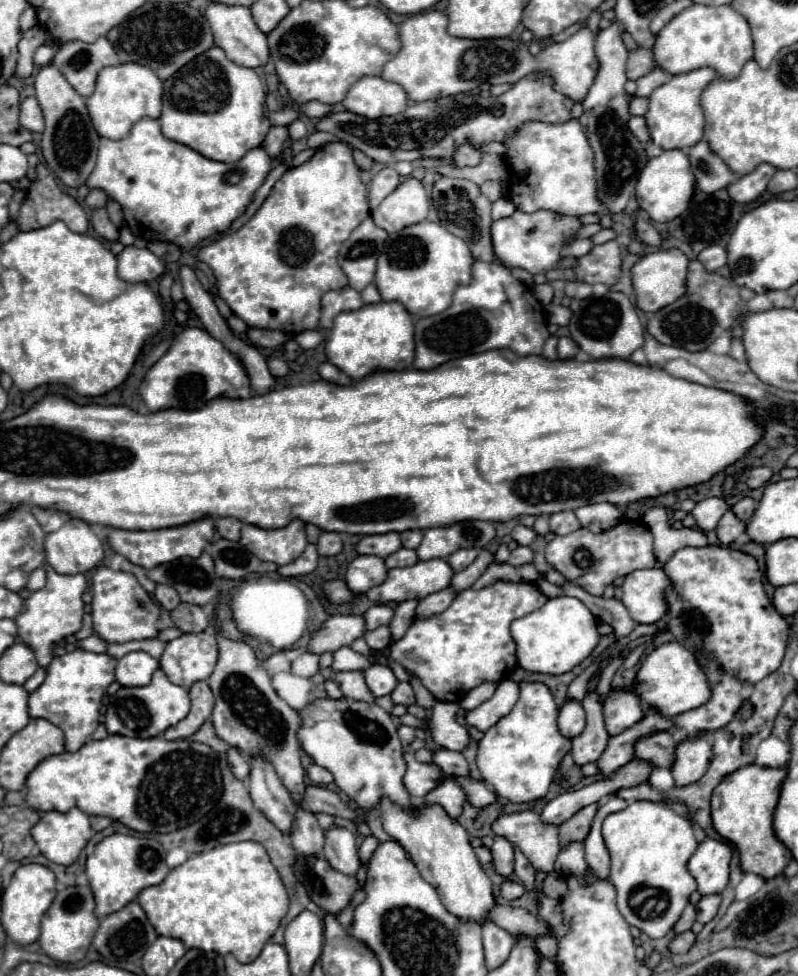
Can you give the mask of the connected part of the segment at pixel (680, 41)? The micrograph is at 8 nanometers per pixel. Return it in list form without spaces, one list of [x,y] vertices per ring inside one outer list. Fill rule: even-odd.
[[[693,4],[677,14],[659,34],[653,46],[659,68],[669,74],[691,72],[703,66],[715,68],[721,78],[733,78],[741,72],[743,64],[753,58],[753,40],[749,22],[729,4],[705,6]]]

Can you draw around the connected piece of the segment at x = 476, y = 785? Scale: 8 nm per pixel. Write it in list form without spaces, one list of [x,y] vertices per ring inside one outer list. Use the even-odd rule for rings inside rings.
[[[457,778],[457,782],[463,786],[467,794],[467,802],[477,808],[483,808],[485,804],[493,804],[493,800],[497,798],[495,792],[485,782],[479,782],[473,778]]]

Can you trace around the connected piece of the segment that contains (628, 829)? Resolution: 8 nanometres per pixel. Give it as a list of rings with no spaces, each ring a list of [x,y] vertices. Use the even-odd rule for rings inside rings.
[[[633,802],[625,810],[609,814],[603,822],[605,844],[611,852],[611,874],[609,882],[617,890],[617,908],[627,924],[637,926],[651,938],[663,938],[679,920],[691,892],[697,890],[695,878],[687,870],[687,860],[697,850],[697,840],[693,834],[693,824],[689,818],[677,814],[665,802]]]

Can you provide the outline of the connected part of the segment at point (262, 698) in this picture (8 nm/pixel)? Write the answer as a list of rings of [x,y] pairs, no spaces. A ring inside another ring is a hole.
[[[217,632],[217,644],[219,660],[209,676],[209,686],[217,700],[213,708],[213,726],[217,736],[247,756],[261,752],[275,766],[293,800],[297,800],[297,796],[301,796],[301,788],[305,788],[305,770],[299,758],[301,744],[297,740],[297,728],[301,726],[299,714],[277,696],[271,686],[271,676],[259,664],[251,646],[229,640],[221,632]]]

